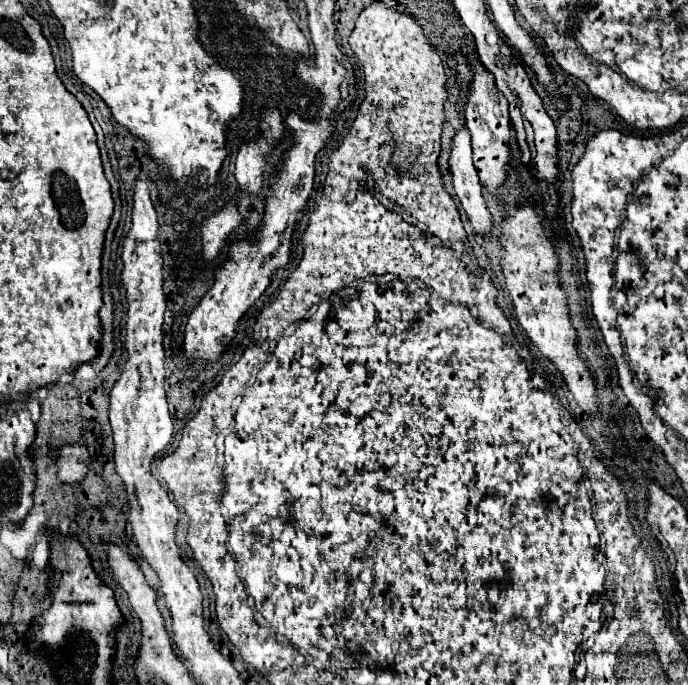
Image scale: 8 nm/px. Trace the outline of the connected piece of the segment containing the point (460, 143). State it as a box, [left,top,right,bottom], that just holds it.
[449,127,491,237]

